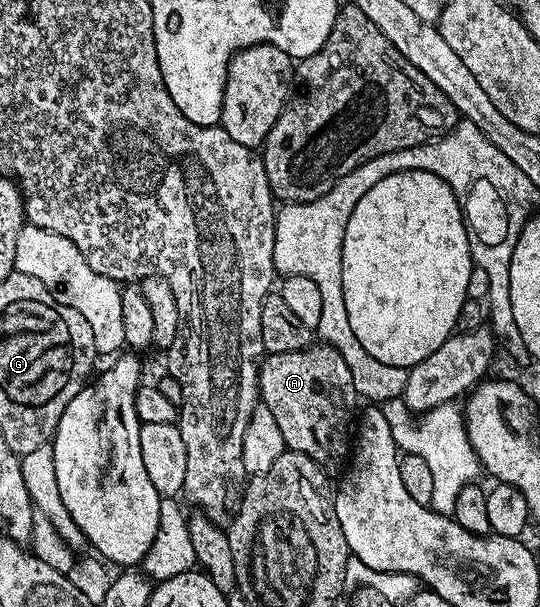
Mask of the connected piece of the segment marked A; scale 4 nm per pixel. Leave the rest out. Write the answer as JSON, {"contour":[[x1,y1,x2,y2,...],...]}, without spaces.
{"contour":[[310,344,299,352,265,354,257,371,257,392,263,405,275,412,275,420,279,423,279,432,283,432,286,447,303,452,303,456,311,456,311,460,318,462,326,474,333,476,337,469,340,471,346,465,351,454,351,427,355,422,359,395,355,380,351,380,351,368,347,368,347,360,343,360,341,353,333,346,317,345]]}

